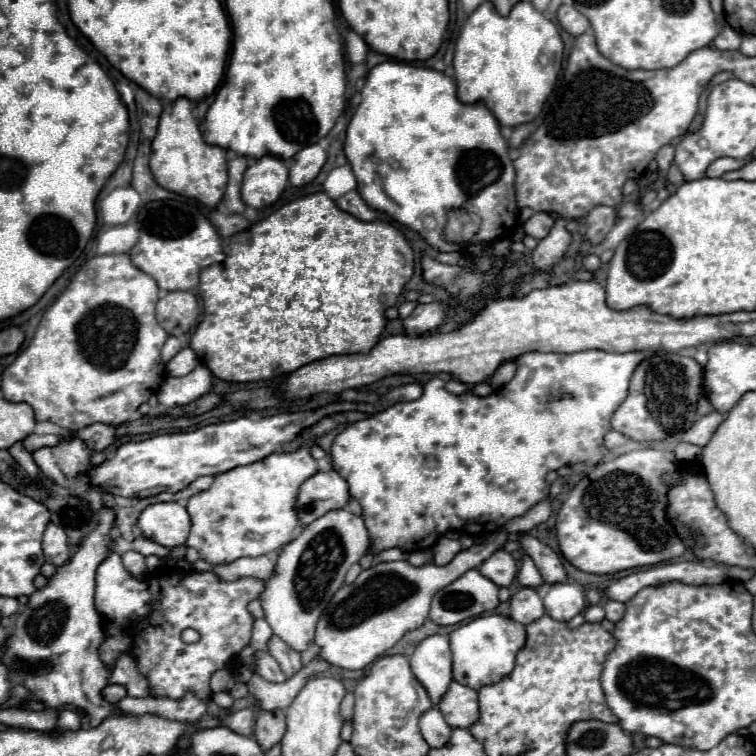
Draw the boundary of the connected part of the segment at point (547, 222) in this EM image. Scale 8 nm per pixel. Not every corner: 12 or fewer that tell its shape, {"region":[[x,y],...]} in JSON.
{"region":[[536,212],[524,222],[526,234],[542,240],[554,226],[554,218]]}

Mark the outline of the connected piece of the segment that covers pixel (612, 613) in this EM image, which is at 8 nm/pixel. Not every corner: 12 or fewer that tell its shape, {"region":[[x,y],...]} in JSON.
{"region":[[606,600],[606,618],[618,622],[624,616],[624,604]]}

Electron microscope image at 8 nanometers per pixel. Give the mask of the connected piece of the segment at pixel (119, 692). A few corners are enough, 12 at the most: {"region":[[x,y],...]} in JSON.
{"region":[[108,684],[102,690],[108,702],[118,702],[126,696],[126,688]]}

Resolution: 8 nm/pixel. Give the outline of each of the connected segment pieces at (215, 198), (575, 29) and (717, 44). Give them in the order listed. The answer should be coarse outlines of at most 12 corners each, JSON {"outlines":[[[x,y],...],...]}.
{"outlines":[[[190,100],[162,112],[150,170],[208,208],[228,182],[226,150],[204,142]],[[566,4],[558,8],[558,24],[572,36],[590,28],[586,16]],[[730,26],[714,40],[714,48],[738,50],[742,34]]]}

